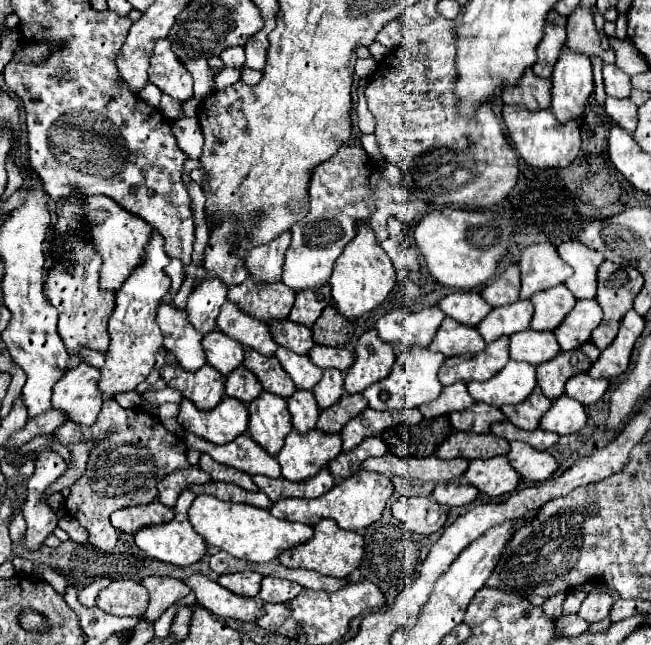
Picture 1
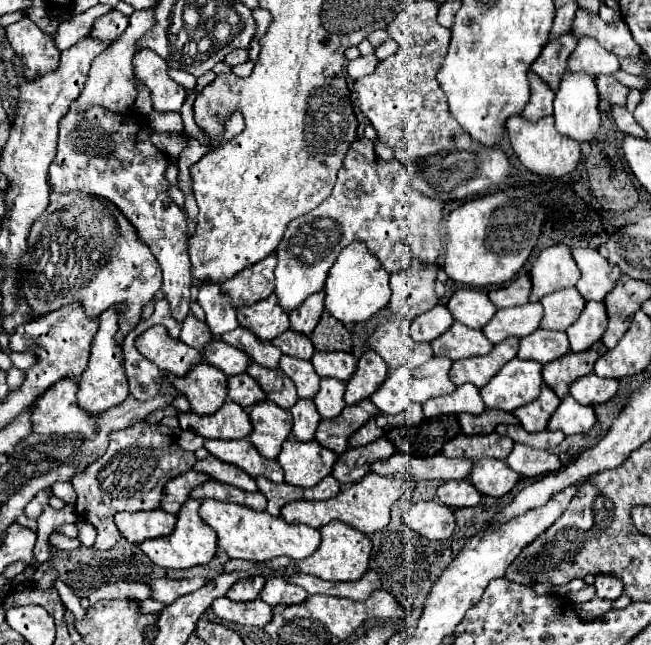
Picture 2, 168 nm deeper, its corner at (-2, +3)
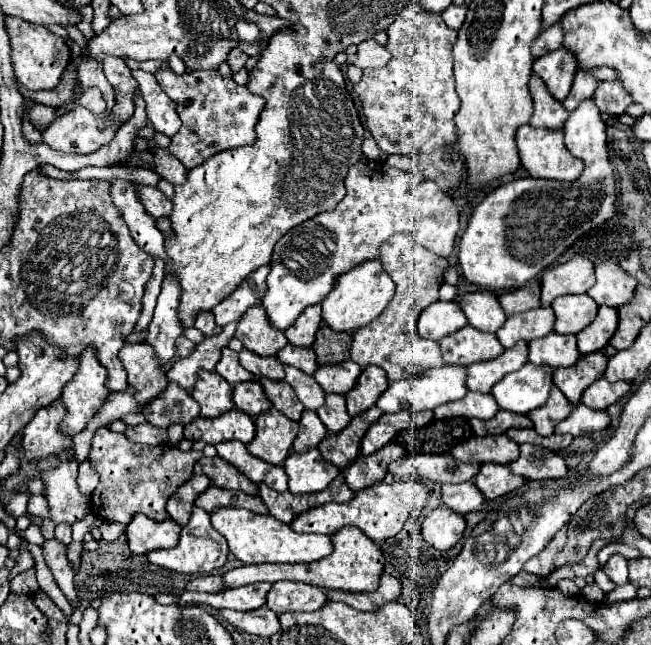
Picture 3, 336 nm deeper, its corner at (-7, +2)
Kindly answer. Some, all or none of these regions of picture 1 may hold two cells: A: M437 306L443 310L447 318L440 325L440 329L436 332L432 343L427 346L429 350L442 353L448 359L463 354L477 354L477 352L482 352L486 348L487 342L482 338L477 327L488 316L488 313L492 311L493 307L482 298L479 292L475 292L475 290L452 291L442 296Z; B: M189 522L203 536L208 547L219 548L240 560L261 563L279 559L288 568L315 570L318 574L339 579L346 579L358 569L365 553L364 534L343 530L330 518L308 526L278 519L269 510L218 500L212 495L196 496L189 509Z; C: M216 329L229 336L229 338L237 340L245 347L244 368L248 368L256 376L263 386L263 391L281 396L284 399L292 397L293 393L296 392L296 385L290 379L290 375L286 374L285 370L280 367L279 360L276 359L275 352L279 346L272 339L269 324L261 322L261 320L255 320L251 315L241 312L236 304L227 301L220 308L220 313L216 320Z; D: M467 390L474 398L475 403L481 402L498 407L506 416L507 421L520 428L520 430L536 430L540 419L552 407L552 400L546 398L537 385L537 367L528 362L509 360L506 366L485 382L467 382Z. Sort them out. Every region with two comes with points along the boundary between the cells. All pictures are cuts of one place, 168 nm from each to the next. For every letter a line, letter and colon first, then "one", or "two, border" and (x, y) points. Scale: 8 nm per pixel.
A: two, border (447, 317), (452, 317), (465, 325), (476, 328)
B: two, border (313, 526), (313, 535), (306, 542), (289, 547), (279, 555), (279, 558)
C: two, border (245, 349), (253, 349), (262, 355), (274, 355)
D: two, border (537, 385), (522, 401), (515, 404), (504, 404), (499, 408)

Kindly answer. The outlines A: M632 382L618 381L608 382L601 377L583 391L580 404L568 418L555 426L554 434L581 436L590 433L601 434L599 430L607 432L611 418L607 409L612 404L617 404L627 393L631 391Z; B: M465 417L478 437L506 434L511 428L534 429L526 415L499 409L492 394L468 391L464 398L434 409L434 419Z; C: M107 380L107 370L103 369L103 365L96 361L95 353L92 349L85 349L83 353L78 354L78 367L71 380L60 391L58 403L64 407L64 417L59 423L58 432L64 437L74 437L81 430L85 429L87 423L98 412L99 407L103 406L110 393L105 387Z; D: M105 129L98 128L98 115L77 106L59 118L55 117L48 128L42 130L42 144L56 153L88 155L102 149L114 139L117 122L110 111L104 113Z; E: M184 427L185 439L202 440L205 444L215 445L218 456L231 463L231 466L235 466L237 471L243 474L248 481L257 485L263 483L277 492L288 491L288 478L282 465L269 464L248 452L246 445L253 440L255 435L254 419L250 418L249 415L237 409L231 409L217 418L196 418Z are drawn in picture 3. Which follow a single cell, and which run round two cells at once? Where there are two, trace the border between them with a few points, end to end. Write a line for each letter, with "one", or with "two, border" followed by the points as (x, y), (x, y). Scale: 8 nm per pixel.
A: two, border (580, 403), (593, 409), (606, 411)
B: two, border (500, 409), (489, 418), (479, 419), (473, 417), (469, 420)
C: one
D: one
E: two, border (246, 444), (238, 439), (231, 439), (221, 441), (215, 445)

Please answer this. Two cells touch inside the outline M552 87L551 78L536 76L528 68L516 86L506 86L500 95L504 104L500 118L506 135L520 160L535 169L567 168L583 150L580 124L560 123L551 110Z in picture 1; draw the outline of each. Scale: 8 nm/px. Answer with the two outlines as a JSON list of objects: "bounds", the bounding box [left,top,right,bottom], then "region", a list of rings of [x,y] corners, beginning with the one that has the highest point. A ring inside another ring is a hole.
[{"bounds":[501,68,551,111],"region":[[[531,68],[524,71],[516,86],[506,86],[501,92],[504,105],[524,106],[529,111],[551,107],[551,78],[536,76]]]},{"bounds":[500,105,583,169],"region":[[[504,105],[500,118],[506,135],[517,151],[520,160],[532,168],[563,169],[577,160],[583,150],[581,143],[581,126],[576,121],[560,123],[551,107],[538,111],[529,111],[524,106]]]}]

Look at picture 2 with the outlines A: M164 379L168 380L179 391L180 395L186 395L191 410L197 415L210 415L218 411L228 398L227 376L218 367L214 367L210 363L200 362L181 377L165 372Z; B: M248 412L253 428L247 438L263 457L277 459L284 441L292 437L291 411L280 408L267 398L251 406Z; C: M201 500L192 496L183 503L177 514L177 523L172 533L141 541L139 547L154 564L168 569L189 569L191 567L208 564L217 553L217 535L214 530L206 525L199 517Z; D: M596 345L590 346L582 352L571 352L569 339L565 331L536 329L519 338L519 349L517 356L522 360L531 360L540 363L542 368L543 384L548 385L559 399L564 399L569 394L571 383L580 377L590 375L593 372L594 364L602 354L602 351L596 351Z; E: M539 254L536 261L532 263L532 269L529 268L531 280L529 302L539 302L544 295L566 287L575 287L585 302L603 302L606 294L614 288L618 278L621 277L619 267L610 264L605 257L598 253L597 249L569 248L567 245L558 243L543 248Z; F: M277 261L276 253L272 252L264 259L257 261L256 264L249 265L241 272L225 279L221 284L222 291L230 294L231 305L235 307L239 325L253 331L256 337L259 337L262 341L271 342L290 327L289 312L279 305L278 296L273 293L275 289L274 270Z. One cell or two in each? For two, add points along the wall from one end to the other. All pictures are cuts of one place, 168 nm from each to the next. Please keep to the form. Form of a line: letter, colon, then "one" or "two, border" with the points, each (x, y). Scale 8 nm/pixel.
A: one
B: one
C: one
D: two, border (570, 352), (566, 352), (542, 365)
E: two, border (570, 248), (569, 252), (580, 274), (575, 286)
F: two, border (272, 293), (265, 298), (251, 303), (242, 303), (235, 308)

